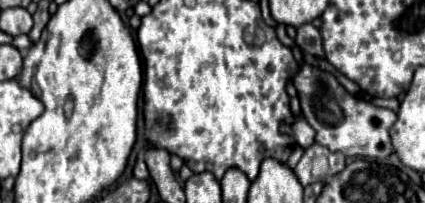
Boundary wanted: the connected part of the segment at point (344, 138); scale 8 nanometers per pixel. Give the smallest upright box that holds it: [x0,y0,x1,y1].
[294,63,396,159]

